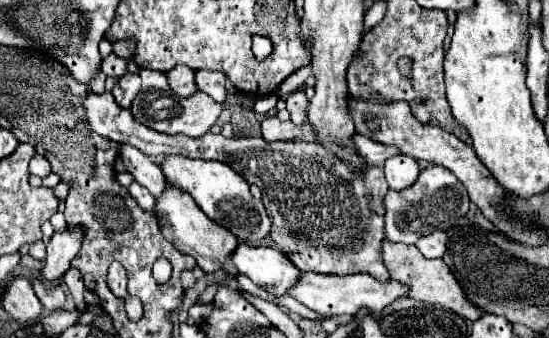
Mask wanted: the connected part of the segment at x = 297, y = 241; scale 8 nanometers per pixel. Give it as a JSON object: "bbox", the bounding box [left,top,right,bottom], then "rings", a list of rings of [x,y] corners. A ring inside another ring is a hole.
{"bbox":[86,93,400,279],"rings":[[[90,93],[86,99],[86,111],[90,119],[90,127],[100,133],[102,137],[116,139],[118,143],[128,143],[136,149],[140,149],[144,155],[170,155],[170,153],[180,153],[180,155],[190,155],[194,159],[214,159],[230,165],[234,171],[238,171],[248,183],[254,183],[262,191],[262,201],[264,207],[270,215],[272,229],[270,237],[278,245],[280,251],[288,255],[288,259],[298,267],[298,269],[310,269],[316,273],[332,273],[332,275],[350,275],[354,271],[370,271],[372,275],[378,275],[378,279],[388,279],[388,271],[382,263],[380,247],[384,239],[384,197],[390,191],[386,179],[384,179],[384,161],[388,157],[394,157],[400,153],[398,147],[394,145],[382,145],[376,143],[368,137],[356,135],[354,143],[358,147],[358,153],[366,159],[366,169],[354,173],[350,167],[340,163],[340,159],[334,159],[328,151],[322,151],[318,143],[304,143],[304,141],[274,141],[266,143],[262,137],[232,137],[226,139],[224,135],[214,135],[206,133],[198,139],[186,137],[186,135],[166,135],[158,133],[154,129],[148,129],[134,121],[128,109],[120,109],[110,93],[96,95]]]}

